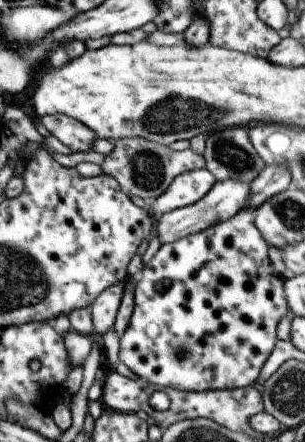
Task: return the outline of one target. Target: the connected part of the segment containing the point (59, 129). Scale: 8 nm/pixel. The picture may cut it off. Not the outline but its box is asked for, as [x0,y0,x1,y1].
[38,114,95,153]

